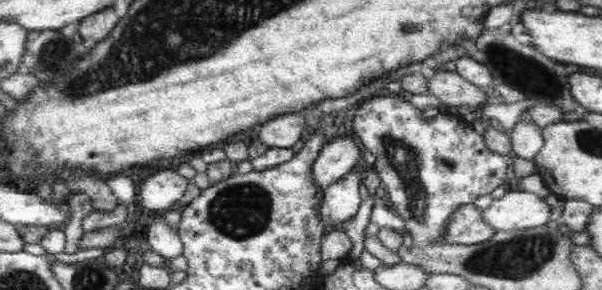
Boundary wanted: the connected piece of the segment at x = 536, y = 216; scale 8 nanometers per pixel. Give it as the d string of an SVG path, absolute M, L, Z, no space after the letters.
M506 189L500 198L492 199L490 205L483 210L484 223L488 223L490 227L495 229L495 232L543 227L548 218L550 218L550 206L537 195L521 190L511 191Z

